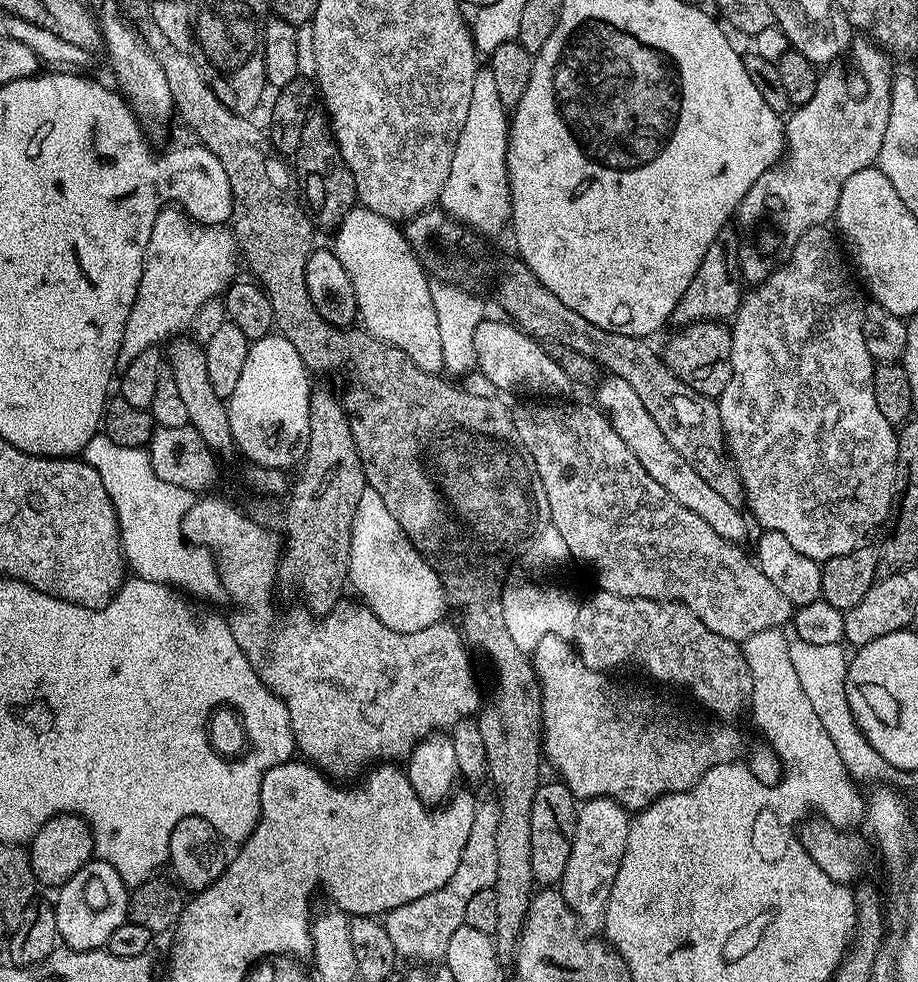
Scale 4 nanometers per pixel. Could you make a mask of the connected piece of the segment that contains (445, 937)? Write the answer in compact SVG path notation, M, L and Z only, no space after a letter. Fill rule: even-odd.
M484 806L477 807L476 817L470 830L470 838L462 850L462 858L458 862L458 870L454 870L454 878L444 888L434 890L406 906L398 906L390 910L382 920L386 934L390 934L390 942L394 942L397 957L404 956L408 962L424 962L420 960L443 961L447 954L447 946L454 930L464 925L466 902L478 894L478 890L495 885L498 875L496 863L496 825L498 816Z

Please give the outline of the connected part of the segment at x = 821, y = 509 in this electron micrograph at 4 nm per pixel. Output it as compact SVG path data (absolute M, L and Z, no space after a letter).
M824 226L806 230L806 234L802 234L798 246L794 246L792 255L770 274L768 280L755 285L751 289L752 293L749 296L747 293L741 299L740 308L730 324L733 346L730 351L730 362L732 363L730 382L726 386L726 390L723 390L718 397L728 455L740 475L740 481L744 487L746 508L750 516L750 511L752 511L751 519L753 521L756 519L761 524L759 526L761 529L782 534L782 538L786 538L786 542L790 542L790 546L794 546L794 550L798 550L798 554L806 554L806 558L817 562L833 560L835 556L849 556L869 539L868 532L874 531L880 523L881 527L889 519L894 508L894 485L898 480L896 471L898 432L894 425L886 422L886 418L882 418L882 413L878 411L878 402L874 399L876 364L870 350L866 350L866 338L862 334L862 318L866 300L837 237L835 235L832 237L827 232L828 230Z

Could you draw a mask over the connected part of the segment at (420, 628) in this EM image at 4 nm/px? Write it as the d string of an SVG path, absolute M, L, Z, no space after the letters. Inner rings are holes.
M365 487L362 502L354 514L350 538L348 584L356 587L361 601L386 626L402 634L424 632L445 619L446 593L440 576L420 555L408 536L398 526L394 514L386 510L386 502L373 488Z

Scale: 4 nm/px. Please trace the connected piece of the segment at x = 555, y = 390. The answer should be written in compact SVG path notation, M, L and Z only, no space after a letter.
M485 318L474 330L474 354L476 368L490 383L502 391L511 388L533 388L544 398L560 398L570 388L568 375L554 362L551 351L541 341L528 336L519 326L507 319L492 320Z

